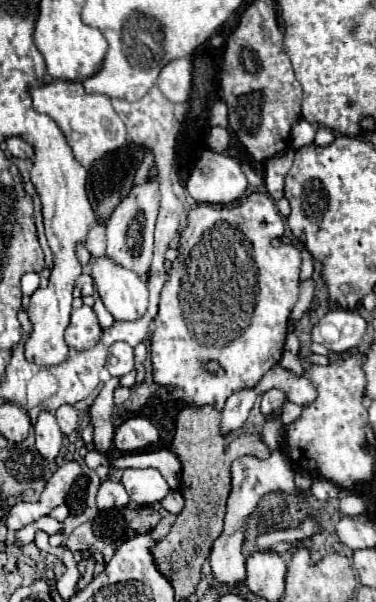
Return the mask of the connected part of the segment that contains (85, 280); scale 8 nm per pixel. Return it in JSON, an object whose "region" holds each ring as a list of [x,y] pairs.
{"region":[[[85,272],[85,274],[81,274],[77,280],[75,280],[75,286],[81,290],[81,294],[85,296],[85,294],[93,294],[93,278]]]}

